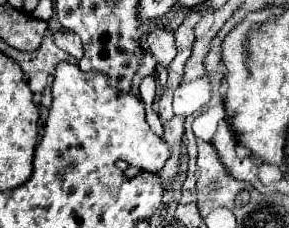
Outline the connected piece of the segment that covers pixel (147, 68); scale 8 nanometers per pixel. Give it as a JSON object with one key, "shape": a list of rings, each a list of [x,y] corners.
{"shape":[[[148,48],[142,50],[140,66],[138,66],[138,72],[134,74],[134,80],[132,80],[132,92],[134,92],[134,94],[138,94],[138,84],[140,84],[140,80],[142,80],[144,76],[150,76],[150,74],[154,72],[154,68],[156,68],[156,58],[154,58],[154,54],[152,54]]]}

